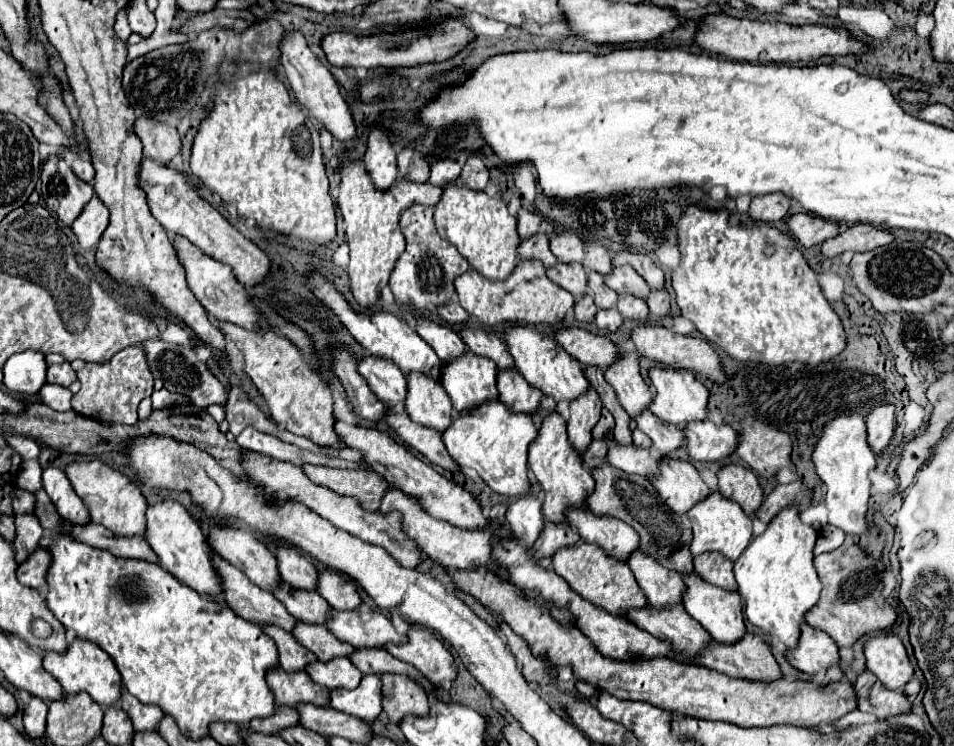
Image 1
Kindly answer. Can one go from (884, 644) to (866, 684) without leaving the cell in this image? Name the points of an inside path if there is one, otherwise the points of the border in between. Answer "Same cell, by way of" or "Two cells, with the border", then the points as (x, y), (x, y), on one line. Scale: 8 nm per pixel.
Two cells, with the border (868, 670), (871, 673), (873, 673), (874, 676), (877, 676), (877, 679), (881, 681), (881, 683), (887, 689), (893, 691), (903, 691)

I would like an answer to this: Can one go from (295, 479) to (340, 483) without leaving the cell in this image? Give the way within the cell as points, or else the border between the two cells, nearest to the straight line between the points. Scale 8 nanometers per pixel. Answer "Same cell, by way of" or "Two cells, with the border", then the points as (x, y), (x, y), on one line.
Two cells, with the border (301, 466), (301, 469), (313, 483), (327, 487), (327, 489), (335, 491), (339, 495), (353, 497), (353, 499), (360, 503), (361, 509), (369, 511)

